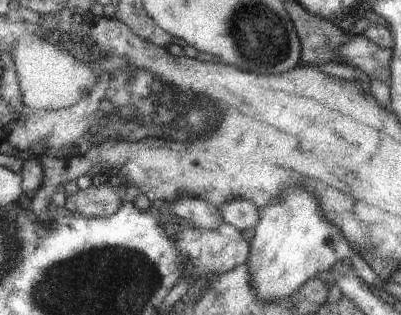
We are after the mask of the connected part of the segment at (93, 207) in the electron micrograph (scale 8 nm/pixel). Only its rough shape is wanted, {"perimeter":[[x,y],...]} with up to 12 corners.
{"perimeter":[[103,184],[67,195],[64,206],[85,218],[119,212],[130,191]]}

